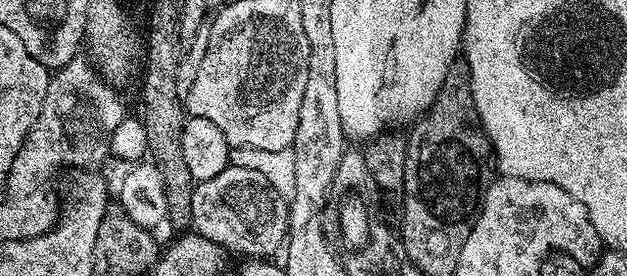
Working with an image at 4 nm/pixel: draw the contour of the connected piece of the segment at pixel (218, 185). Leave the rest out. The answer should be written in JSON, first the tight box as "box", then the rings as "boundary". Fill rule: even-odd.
{"box":[190,164,288,258],"boundary":[[[230,164],[214,178],[197,181],[190,203],[190,220],[193,231],[216,242],[224,250],[239,252],[242,258],[270,258],[274,251],[283,247],[288,235],[288,200],[268,182],[264,174],[248,170],[244,166]]]}

